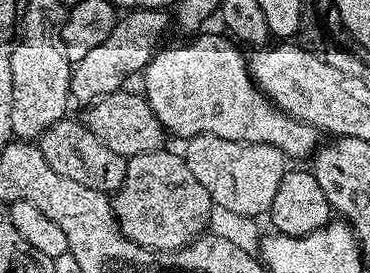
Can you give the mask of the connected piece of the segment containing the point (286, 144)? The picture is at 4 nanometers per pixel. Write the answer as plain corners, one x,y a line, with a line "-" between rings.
205,35
190,39
193,40
190,44
181,44
178,48
167,49
166,52
158,51
143,70
144,98
165,127
166,133
173,135
174,132
177,136
185,136
184,138
206,135
244,144
266,144
278,148
286,158
293,159
294,156
297,162
301,162
304,156
312,157
319,147
317,128
302,120
296,120
286,112
280,112
273,105
253,80
246,53
241,53
242,49
228,35

